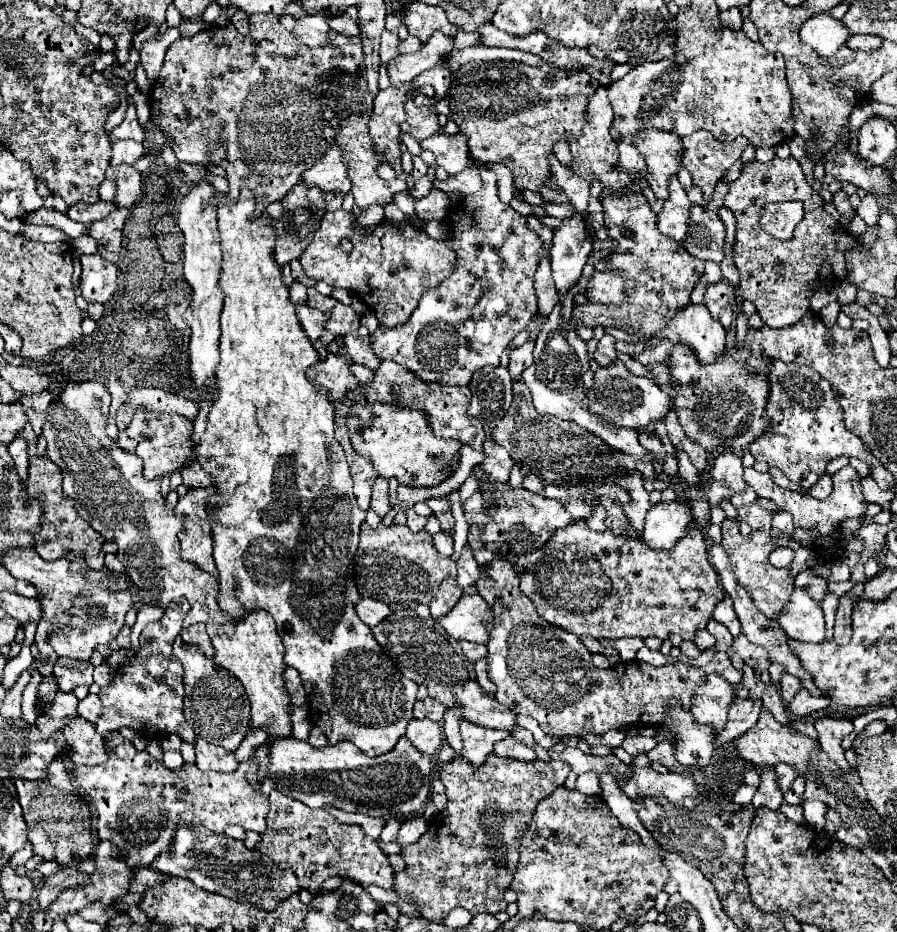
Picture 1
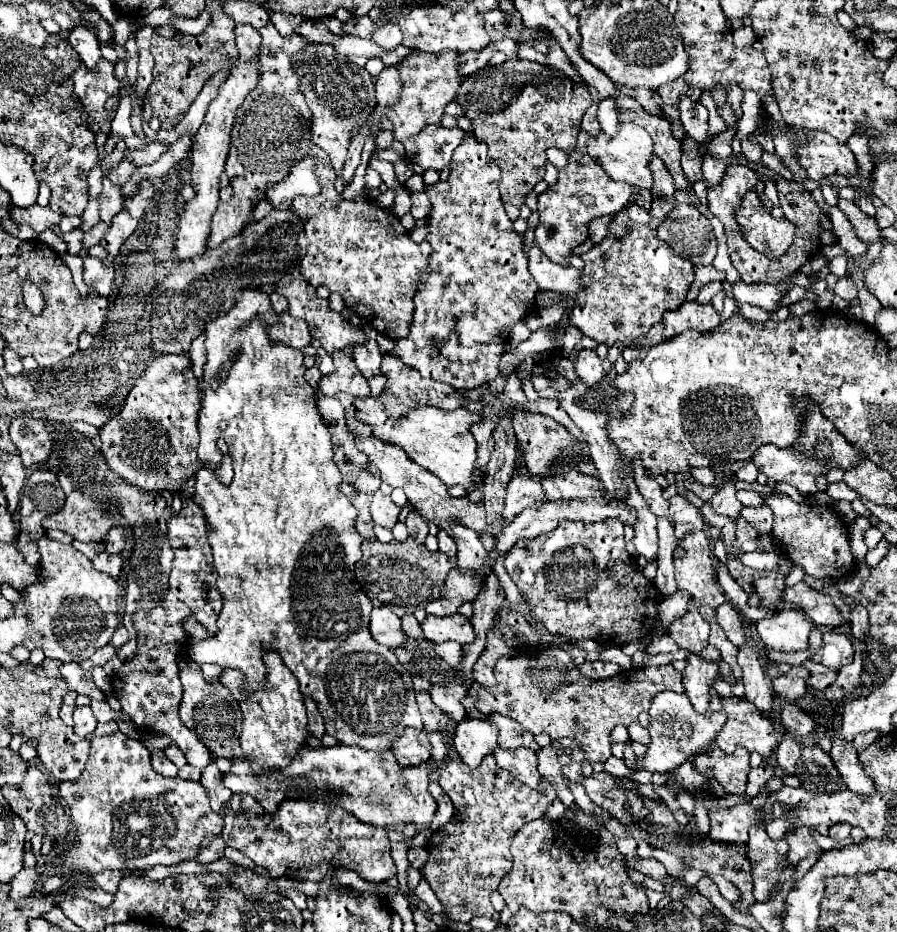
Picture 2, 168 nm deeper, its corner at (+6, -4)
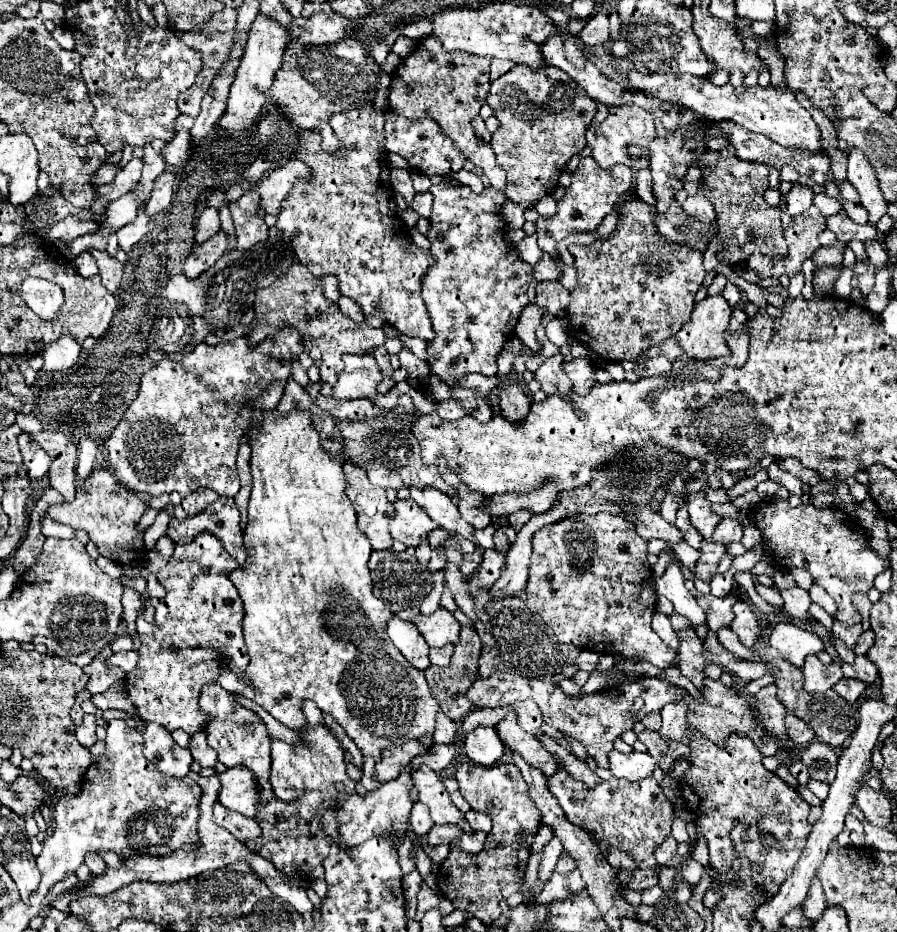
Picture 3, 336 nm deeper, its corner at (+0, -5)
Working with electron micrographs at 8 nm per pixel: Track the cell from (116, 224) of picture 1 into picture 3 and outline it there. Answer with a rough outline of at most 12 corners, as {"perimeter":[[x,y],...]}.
{"perimeter":[[138,218],[116,232],[120,248],[130,248],[148,234],[150,218]]}

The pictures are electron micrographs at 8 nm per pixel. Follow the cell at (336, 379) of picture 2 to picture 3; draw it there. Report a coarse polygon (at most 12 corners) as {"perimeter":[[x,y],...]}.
{"perimeter":[[372,354],[342,356],[336,398],[368,398],[382,380]]}

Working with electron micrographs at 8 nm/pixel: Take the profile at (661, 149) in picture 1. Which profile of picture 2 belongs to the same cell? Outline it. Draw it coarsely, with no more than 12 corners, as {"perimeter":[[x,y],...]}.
{"perimeter":[[632,121],[590,137],[588,155],[614,179],[652,187],[652,137]]}

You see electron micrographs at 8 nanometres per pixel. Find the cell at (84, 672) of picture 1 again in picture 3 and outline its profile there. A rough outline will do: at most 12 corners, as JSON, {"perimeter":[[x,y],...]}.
{"perimeter":[[122,682],[94,694],[92,704],[100,710],[116,708],[136,716]]}

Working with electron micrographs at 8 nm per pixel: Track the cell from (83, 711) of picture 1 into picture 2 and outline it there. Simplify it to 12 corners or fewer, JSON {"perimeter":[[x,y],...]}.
{"perimeter":[[76,707],[74,733],[86,737],[96,729],[90,707]]}

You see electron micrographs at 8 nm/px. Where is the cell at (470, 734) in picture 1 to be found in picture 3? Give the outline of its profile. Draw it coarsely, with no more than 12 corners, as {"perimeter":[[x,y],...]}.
{"perimeter":[[490,726],[468,732],[468,758],[494,766],[504,754],[498,732]]}

